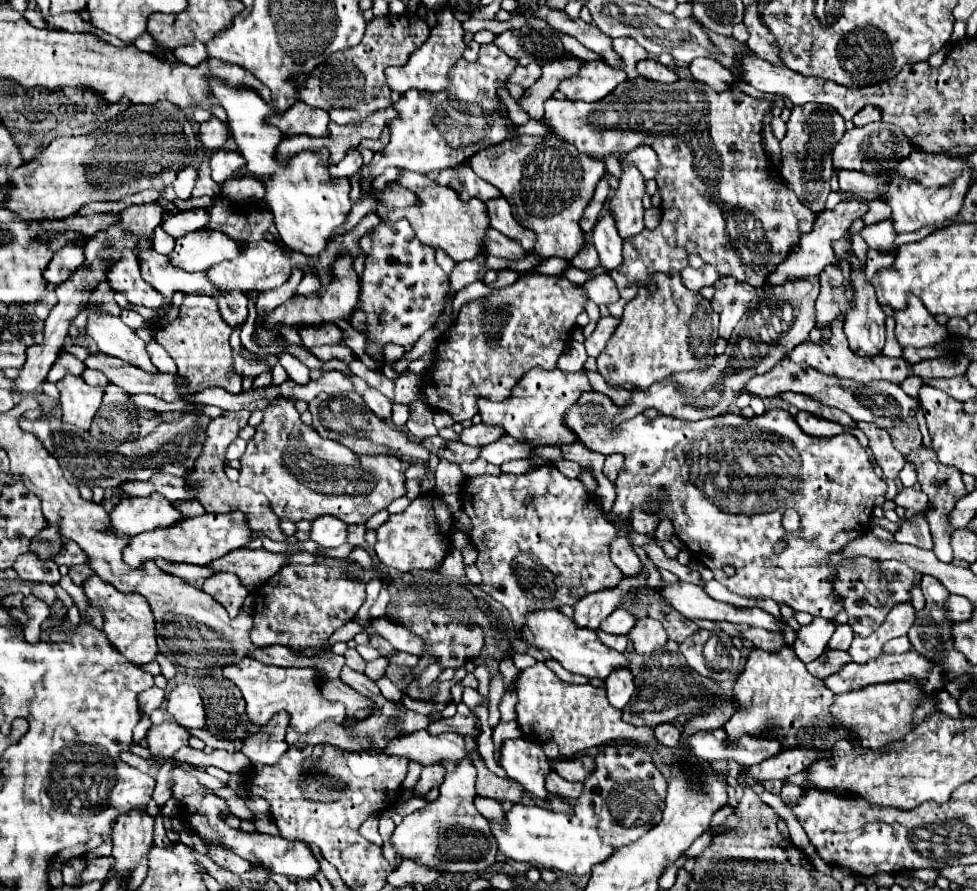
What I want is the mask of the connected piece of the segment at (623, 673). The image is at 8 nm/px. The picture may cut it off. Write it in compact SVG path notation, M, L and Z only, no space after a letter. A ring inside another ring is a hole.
M618 668L612 672L612 676L606 680L606 696L610 704L618 710L622 710L634 694L634 676L628 668Z

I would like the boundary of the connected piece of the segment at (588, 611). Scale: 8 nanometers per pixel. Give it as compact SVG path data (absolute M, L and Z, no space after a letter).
M644 568L646 576L638 576L638 578L624 578L620 588L614 588L612 592L596 592L592 596L584 596L584 600L580 600L580 604L574 606L574 622L580 628L590 628L590 630L598 630L600 622L610 616L620 602L630 594L630 588L646 582L648 578L648 570Z

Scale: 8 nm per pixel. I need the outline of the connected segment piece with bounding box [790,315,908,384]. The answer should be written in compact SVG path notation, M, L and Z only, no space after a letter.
M840 315L832 324L832 336L827 343L814 344L806 340L804 344L796 346L790 352L790 358L794 362L806 362L814 368L818 368L824 374L838 376L844 380L854 380L858 384L868 384L872 380L886 380L892 384L902 384L908 376L908 366L902 358L888 358L888 356L876 356L876 358L858 358L854 352L850 352L846 334L843 332L844 315Z

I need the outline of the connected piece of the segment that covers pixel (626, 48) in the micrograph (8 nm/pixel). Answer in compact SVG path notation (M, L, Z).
M616 38L616 40L612 40L612 50L618 54L620 66L628 74L628 80L636 80L638 78L636 64L640 60L648 58L648 52L644 48L640 48L636 44L636 40L628 40L628 38Z

